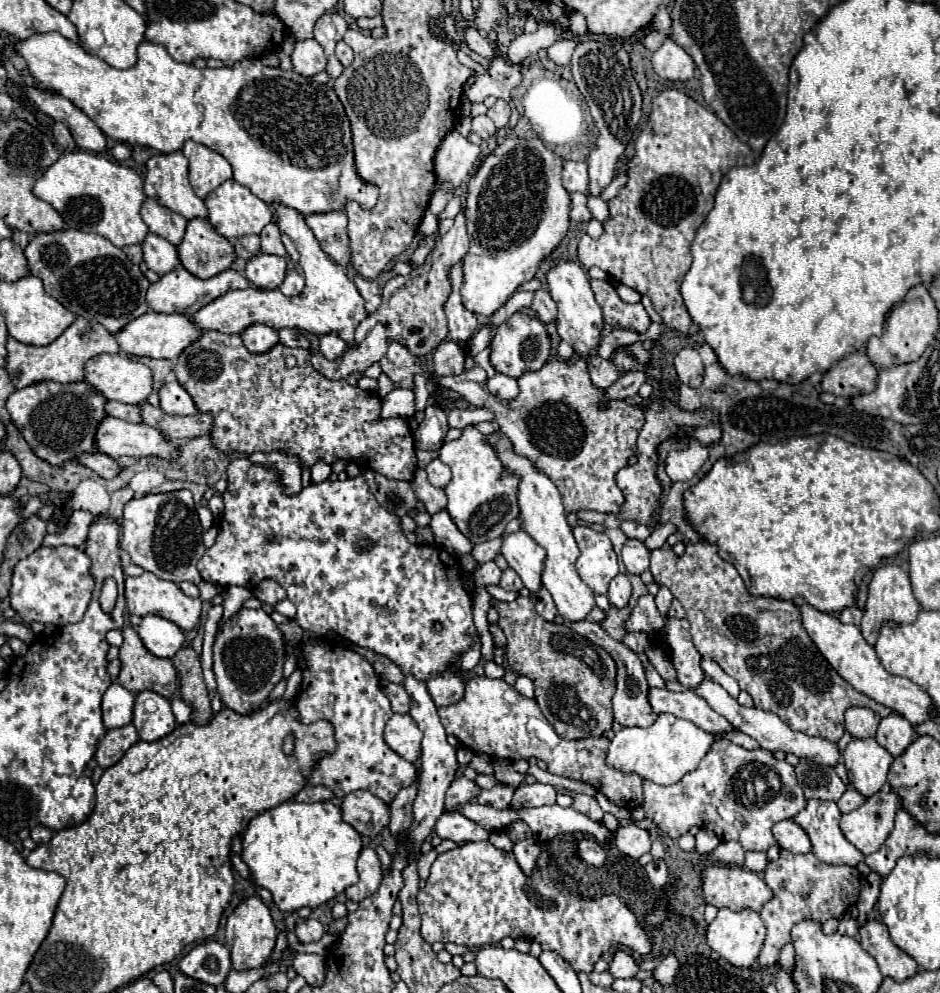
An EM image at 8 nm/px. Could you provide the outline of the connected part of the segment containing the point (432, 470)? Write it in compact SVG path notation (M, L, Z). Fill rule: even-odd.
M434 458L434 460L426 466L426 474L428 474L430 484L434 484L434 486L438 486L438 488L444 488L444 486L450 482L450 478L452 478L450 468L448 468L444 462L440 462L438 458Z

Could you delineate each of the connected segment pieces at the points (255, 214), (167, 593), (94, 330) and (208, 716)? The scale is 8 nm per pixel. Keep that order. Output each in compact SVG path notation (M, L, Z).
M226 180L222 186L218 186L216 190L212 190L206 196L206 206L210 210L208 214L208 222L228 240L232 238L242 238L248 234L260 234L264 226L268 226L270 222L274 222L274 212L272 206L262 202L258 196L254 196L248 188L244 188L242 184L238 184L236 180Z
M144 572L142 576L136 578L126 578L126 608L130 614L146 616L146 614L156 614L160 618L166 618L180 626L182 630L192 630L198 624L200 618L200 600L186 596L178 584L162 580L150 572Z
M80 316L64 330L64 334L60 338L56 338L48 346L30 346L30 344L22 344L14 338L8 338L6 348L8 348L6 370L16 388L26 388L26 386L42 382L42 380L54 380L54 382L62 382L62 384L80 382L84 378L84 364L92 356L120 352L120 346L112 332L108 332L104 326L84 320Z
M182 648L180 652L176 652L172 662L180 674L180 680L182 680L182 686L180 686L182 700L194 708L192 724L196 724L196 726L210 724L214 712L210 708L206 684L202 680L200 656L192 648Z

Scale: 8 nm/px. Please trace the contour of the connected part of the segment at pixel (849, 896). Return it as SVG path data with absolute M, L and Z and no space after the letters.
M780 850L780 858L776 862L768 862L764 870L764 882L774 892L774 896L760 910L760 918L766 926L766 940L758 956L760 966L772 966L778 962L780 948L790 942L790 928L802 918L826 922L828 918L840 916L850 906L854 906L860 894L860 878L862 876L858 870L854 878L852 866L824 864L812 852L792 854L788 850Z

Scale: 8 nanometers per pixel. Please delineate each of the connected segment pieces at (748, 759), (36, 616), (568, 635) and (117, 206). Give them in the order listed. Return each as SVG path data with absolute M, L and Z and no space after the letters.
M730 740L714 742L712 750L700 762L698 770L686 774L680 782L676 782L672 786L658 786L650 780L644 780L642 788L644 788L642 808L646 812L646 818L652 820L660 832L678 840L692 826L698 826L698 828L712 830L720 840L742 842L742 848L746 852L750 852L750 850L766 852L772 844L776 844L770 828L780 820L792 818L806 806L804 792L798 786L796 776L794 776L794 766L790 766L784 760L776 760L772 756L772 752L768 752L768 750L762 750L762 748L760 750L744 750L742 746L736 746Z
M40 546L34 554L16 564L10 588L10 606L26 624L44 622L66 626L82 620L92 596L92 588L94 582L90 576L90 558L82 550L72 546Z
M518 596L514 602L492 598L490 606L500 614L500 628L506 636L508 666L534 682L536 702L558 736L580 740L602 736L610 730L612 696L616 688L616 664L612 656L570 628L540 618L530 598Z
M86 150L62 154L34 184L34 196L52 204L64 218L66 228L100 234L118 248L142 244L148 234L148 226L140 218L140 208L146 200L142 178L136 170L120 166L102 154Z

